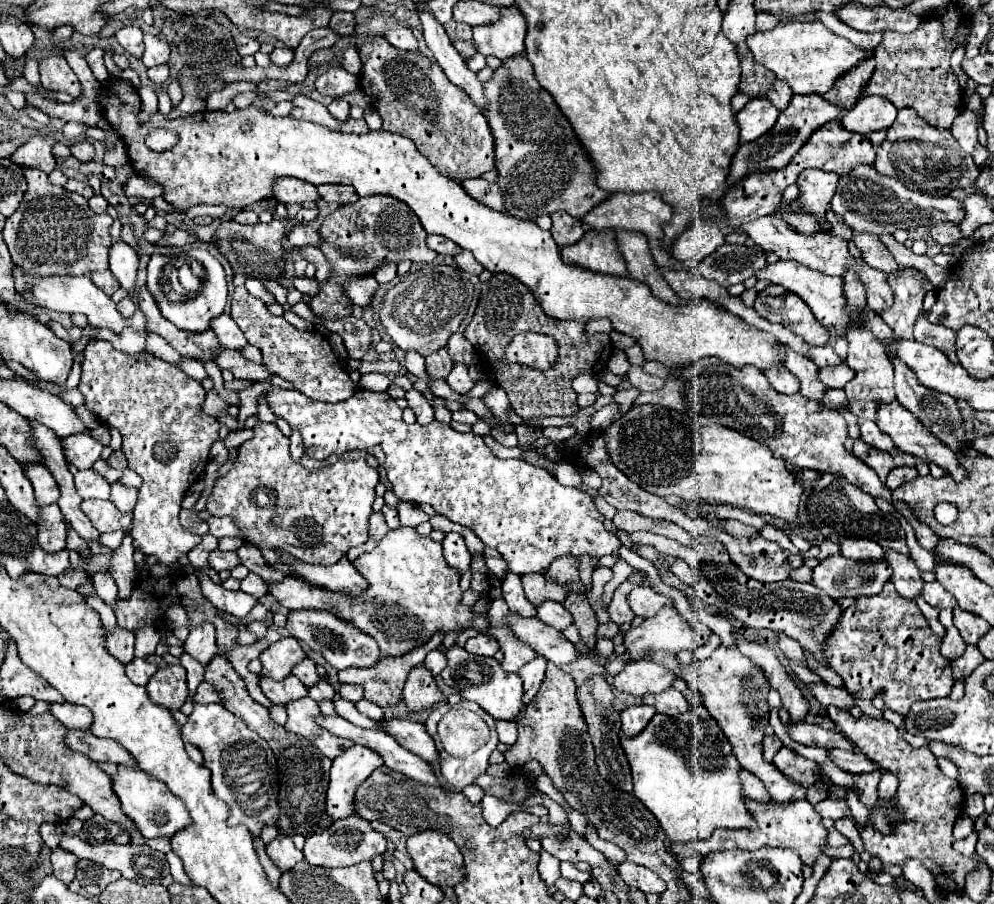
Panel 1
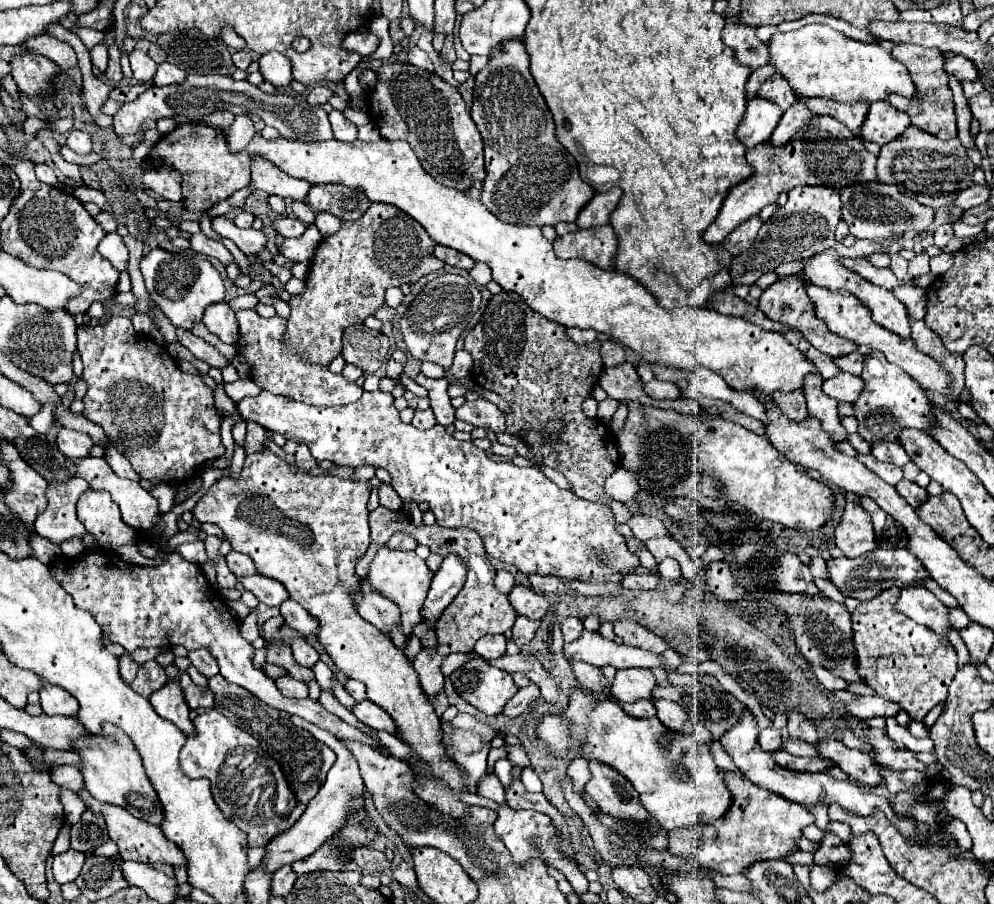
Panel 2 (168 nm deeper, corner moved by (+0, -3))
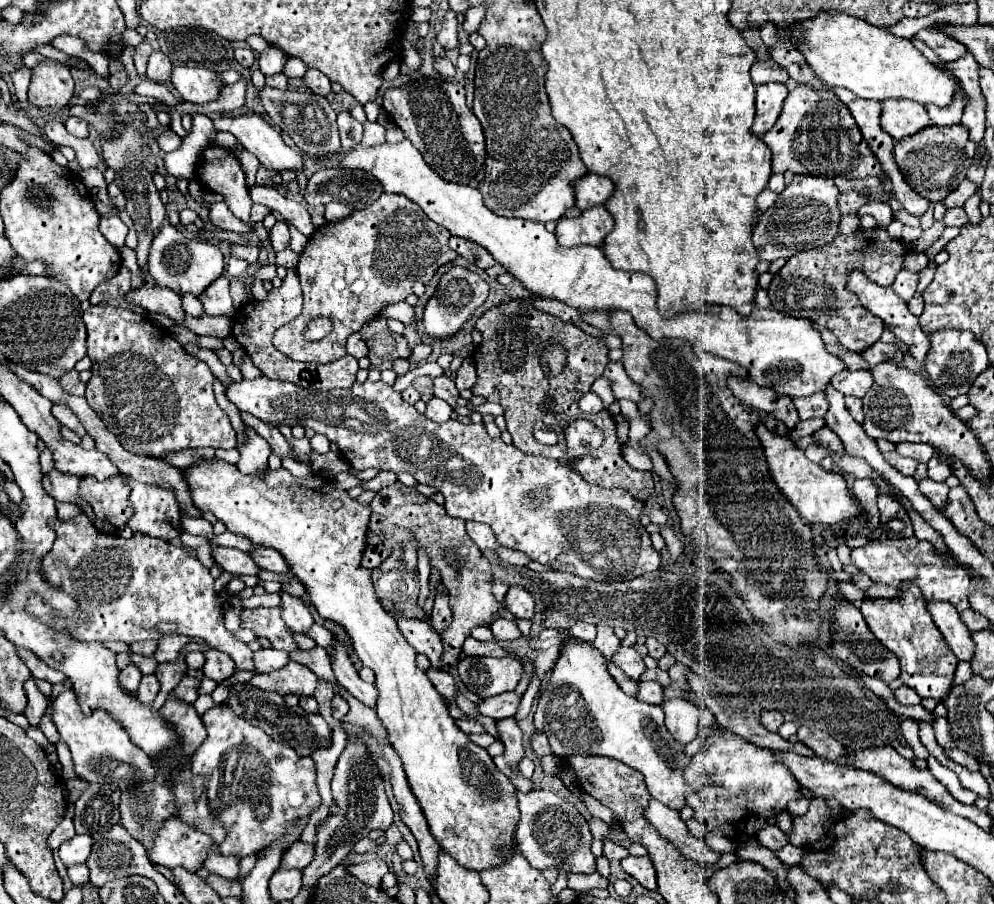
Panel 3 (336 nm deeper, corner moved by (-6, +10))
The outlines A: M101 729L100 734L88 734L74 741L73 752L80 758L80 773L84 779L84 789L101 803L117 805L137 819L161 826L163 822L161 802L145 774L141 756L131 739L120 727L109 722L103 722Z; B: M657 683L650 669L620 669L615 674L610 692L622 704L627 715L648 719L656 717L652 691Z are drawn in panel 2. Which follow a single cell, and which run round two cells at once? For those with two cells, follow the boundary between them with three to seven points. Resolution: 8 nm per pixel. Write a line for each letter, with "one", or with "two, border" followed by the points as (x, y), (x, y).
A: one
B: two, border (651, 699), (641, 698), (622, 704)

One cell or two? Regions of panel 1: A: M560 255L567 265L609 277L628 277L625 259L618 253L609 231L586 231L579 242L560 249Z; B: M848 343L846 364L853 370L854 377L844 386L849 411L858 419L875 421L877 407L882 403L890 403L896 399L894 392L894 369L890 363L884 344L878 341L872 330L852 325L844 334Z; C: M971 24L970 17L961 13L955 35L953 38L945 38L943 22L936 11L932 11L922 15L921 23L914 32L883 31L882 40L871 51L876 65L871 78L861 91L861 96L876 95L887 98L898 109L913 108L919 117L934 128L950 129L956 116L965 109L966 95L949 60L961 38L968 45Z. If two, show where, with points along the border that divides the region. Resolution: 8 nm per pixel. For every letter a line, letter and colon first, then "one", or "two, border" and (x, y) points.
A: one
B: one
C: one

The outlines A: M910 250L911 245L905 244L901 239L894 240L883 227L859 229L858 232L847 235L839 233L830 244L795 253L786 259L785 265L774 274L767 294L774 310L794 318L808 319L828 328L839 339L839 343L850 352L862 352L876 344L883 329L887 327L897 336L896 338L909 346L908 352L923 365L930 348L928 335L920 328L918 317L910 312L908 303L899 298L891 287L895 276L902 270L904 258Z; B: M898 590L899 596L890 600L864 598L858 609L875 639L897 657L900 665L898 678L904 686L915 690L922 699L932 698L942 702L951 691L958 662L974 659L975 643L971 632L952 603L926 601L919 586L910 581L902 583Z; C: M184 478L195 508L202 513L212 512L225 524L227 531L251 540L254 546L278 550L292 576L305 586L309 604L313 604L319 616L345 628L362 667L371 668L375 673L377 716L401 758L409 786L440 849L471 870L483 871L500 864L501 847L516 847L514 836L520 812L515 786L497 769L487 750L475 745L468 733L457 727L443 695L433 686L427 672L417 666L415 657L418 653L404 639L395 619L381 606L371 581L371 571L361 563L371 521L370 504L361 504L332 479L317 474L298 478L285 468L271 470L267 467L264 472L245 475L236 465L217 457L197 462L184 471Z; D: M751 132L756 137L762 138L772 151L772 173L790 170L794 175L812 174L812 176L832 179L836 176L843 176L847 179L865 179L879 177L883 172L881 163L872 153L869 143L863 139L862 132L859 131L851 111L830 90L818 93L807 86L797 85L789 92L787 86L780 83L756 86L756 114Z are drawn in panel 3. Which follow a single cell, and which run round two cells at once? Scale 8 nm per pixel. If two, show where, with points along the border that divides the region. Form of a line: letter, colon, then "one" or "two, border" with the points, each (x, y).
A: two, border (890, 285), (872, 281), (859, 269), (854, 269), (845, 282), (846, 289), (886, 326)
B: two, border (926, 601), (925, 609), (930, 615), (932, 622), (959, 661)
C: one
D: two, border (788, 91), (778, 117), (762, 137)

